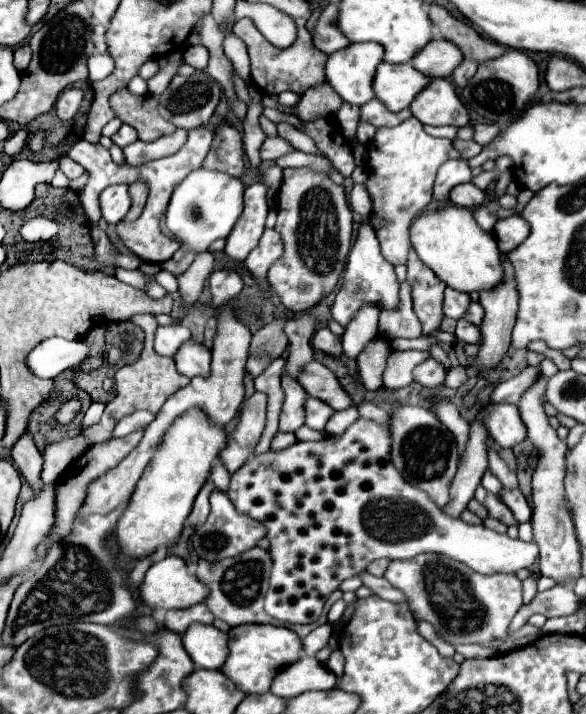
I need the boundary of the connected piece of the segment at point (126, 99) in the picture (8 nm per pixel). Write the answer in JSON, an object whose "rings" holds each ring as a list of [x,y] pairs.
{"rings":[[[121,88],[111,94],[111,108],[121,122],[139,132],[139,140],[143,142],[153,142],[155,138],[175,130],[175,126],[157,112],[157,98],[153,94],[135,96],[127,88]]]}

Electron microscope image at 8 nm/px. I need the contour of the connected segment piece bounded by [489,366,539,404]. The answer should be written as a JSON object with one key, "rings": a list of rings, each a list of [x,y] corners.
{"rings":[[[527,366],[521,374],[517,374],[515,378],[507,380],[507,382],[501,382],[493,394],[491,394],[491,400],[489,404],[497,404],[497,402],[509,402],[509,404],[517,404],[521,394],[539,378],[539,368],[533,368],[533,366]]]}

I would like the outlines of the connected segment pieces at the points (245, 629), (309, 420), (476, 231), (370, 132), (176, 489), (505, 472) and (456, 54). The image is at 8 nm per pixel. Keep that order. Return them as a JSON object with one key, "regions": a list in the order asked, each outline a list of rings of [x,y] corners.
{"regions":[[[[243,624],[229,632],[229,658],[221,668],[245,694],[265,694],[273,678],[301,658],[301,638],[285,626]]],[[[309,398],[309,402],[305,404],[305,426],[313,430],[323,430],[331,414],[333,414],[333,408],[329,408],[329,404],[317,398]]],[[[445,204],[437,210],[419,214],[411,224],[411,244],[419,258],[437,274],[445,284],[459,292],[479,292],[497,286],[503,280],[497,240],[491,232],[485,232],[475,220],[469,208],[457,208]]],[[[360,121],[356,133],[357,140],[363,144],[367,144],[371,138],[374,138],[375,132],[376,128],[374,126]]],[[[191,408],[169,426],[161,438],[161,444],[157,446],[157,452],[149,460],[151,464],[145,466],[123,516],[117,522],[115,536],[127,558],[141,560],[159,546],[171,546],[177,540],[185,518],[191,512],[195,496],[209,478],[213,460],[225,446],[225,426],[211,422],[201,408]]],[[[491,446],[491,448],[487,450],[487,454],[489,454],[489,470],[501,480],[503,486],[515,488],[515,486],[517,486],[517,476],[515,476],[515,472],[509,468],[509,464],[499,456],[499,450],[497,450],[495,446]]],[[[435,38],[417,56],[413,56],[411,64],[429,78],[447,78],[453,74],[453,68],[461,64],[461,60],[463,52],[457,48],[457,44]]]]}

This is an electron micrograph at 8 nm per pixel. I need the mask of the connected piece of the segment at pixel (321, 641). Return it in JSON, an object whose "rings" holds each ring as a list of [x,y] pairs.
{"rings":[[[327,622],[323,626],[317,626],[305,640],[303,640],[303,652],[307,656],[315,656],[323,646],[327,646],[329,638],[331,638],[331,632],[333,632],[333,626]]]}

